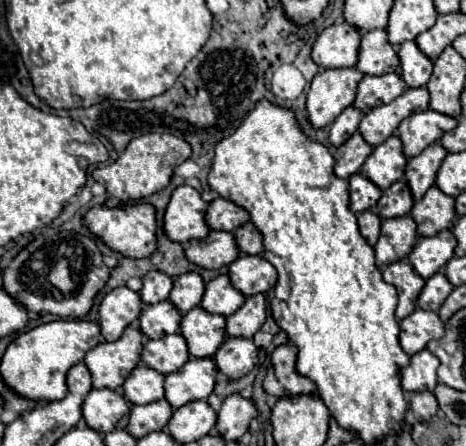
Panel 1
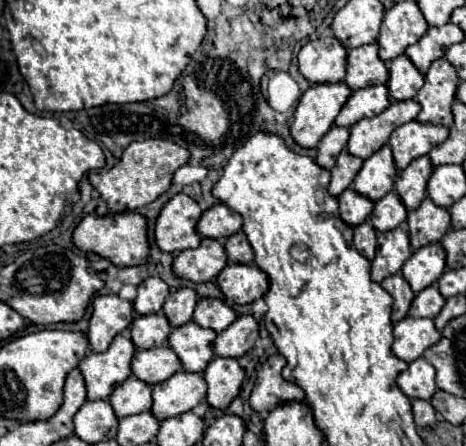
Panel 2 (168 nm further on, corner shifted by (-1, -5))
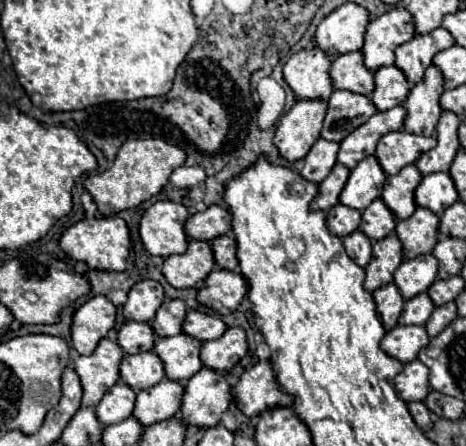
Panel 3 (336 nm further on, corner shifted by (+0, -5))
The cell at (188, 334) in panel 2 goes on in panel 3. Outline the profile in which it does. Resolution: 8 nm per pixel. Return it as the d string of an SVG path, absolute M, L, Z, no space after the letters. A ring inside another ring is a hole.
M178 333L172 337L158 337L154 351L164 361L166 377L186 383L194 373L202 369L200 347L202 343L196 337Z

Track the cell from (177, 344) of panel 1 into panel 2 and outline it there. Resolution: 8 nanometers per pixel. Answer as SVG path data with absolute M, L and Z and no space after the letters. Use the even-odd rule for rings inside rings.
M167 345L155 349L137 349L131 361L131 375L145 381L147 385L161 383L179 369L179 357L175 357L173 349Z

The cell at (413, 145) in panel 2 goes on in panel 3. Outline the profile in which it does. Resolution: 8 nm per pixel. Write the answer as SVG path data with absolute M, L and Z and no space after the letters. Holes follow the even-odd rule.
M404 129L386 133L378 147L376 147L376 157L386 171L386 175L396 175L402 167L416 163L418 157L424 151L430 151L436 145L436 137L422 137L408 133Z

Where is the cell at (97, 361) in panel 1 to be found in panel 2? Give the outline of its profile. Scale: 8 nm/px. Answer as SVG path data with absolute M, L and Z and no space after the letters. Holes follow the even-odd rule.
M117 335L109 349L103 353L89 353L79 361L79 371L85 377L87 399L107 399L115 385L123 383L131 375L131 359L135 353L135 345L131 339Z

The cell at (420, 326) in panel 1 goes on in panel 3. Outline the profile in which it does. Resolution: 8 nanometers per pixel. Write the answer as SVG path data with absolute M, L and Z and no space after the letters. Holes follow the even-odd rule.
M396 325L382 339L382 349L402 363L410 363L418 357L418 351L430 343L430 337L422 325Z

